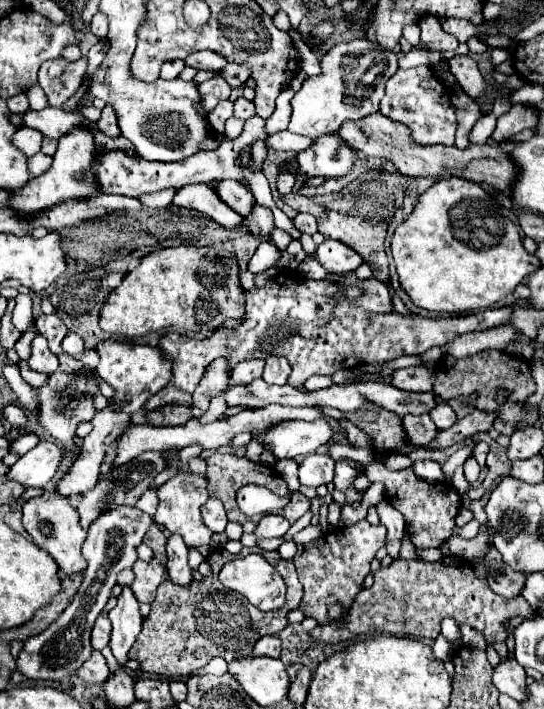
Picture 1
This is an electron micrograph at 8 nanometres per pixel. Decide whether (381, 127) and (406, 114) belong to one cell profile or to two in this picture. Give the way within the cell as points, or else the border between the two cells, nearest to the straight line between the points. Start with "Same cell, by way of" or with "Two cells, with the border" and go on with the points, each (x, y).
Two cells, with the border (379, 111), (387, 118), (410, 128), (410, 135), (414, 138), (414, 143), (454, 145)

